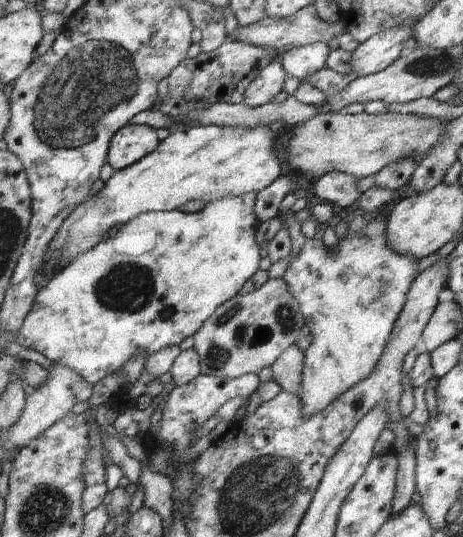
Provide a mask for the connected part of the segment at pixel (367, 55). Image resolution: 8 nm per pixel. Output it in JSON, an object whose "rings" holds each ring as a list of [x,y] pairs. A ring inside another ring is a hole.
{"rings":[[[398,26],[376,34],[359,44],[352,54],[352,69],[355,77],[366,77],[389,68],[405,51],[404,43],[413,35],[412,26]]]}

